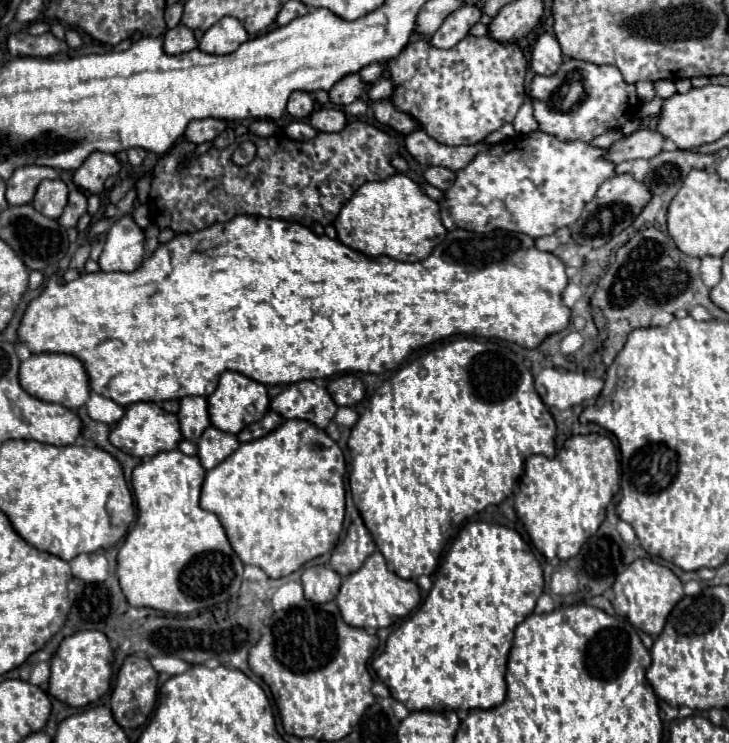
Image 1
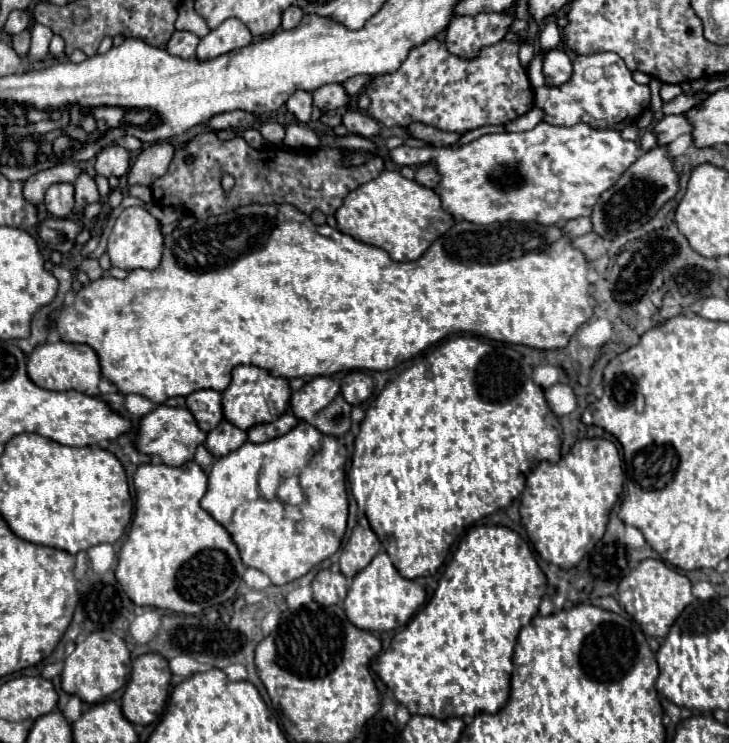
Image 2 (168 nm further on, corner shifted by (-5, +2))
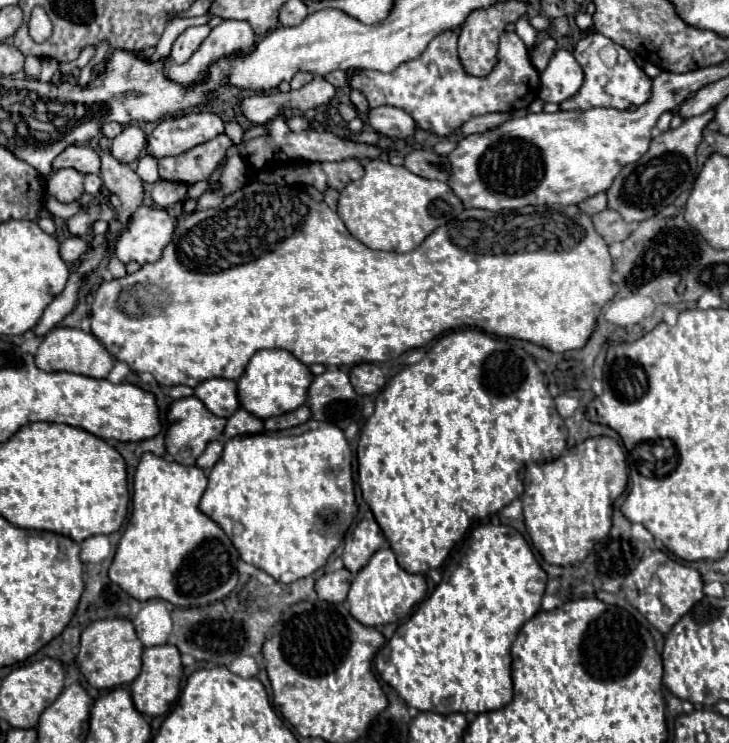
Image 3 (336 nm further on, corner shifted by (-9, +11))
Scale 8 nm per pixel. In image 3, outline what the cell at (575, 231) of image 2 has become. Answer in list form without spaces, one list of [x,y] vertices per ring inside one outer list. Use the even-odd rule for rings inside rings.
[[[599,194],[599,196],[591,196],[587,200],[583,200],[583,204],[579,204],[579,210],[587,216],[595,216],[599,214],[601,210],[607,208],[607,196],[605,194]]]

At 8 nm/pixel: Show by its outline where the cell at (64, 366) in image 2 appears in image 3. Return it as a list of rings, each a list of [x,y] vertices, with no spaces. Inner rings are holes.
[[[53,328],[43,336],[35,354],[35,364],[45,372],[73,372],[91,378],[105,378],[113,368],[113,356],[91,332],[79,328]]]

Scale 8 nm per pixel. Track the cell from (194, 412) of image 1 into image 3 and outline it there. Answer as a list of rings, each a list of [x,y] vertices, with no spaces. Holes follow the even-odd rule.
[[[211,378],[195,388],[195,396],[219,418],[229,418],[237,408],[237,384],[227,378]]]

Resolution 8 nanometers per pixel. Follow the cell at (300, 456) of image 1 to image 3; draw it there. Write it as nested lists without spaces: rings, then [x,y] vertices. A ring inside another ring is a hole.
[[[307,420],[305,424],[299,424],[295,428],[287,428],[287,430],[279,430],[275,432],[263,432],[263,434],[253,434],[253,436],[235,436],[231,440],[225,442],[223,446],[223,456],[219,458],[219,462],[211,468],[209,472],[209,486],[199,502],[199,508],[203,514],[207,514],[213,522],[217,522],[225,534],[231,538],[233,546],[237,548],[241,560],[255,564],[257,568],[265,570],[269,576],[273,576],[277,582],[289,584],[295,582],[299,578],[305,578],[309,574],[313,574],[315,570],[319,570],[329,554],[339,546],[339,542],[343,540],[349,524],[353,522],[355,514],[357,514],[357,504],[355,504],[355,492],[353,492],[353,474],[351,474],[351,448],[349,442],[343,434],[341,428],[335,428],[333,424],[323,424],[319,420]]]

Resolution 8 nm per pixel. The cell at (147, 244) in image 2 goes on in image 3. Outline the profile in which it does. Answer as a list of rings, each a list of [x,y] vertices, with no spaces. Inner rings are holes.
[[[141,204],[129,218],[127,226],[119,234],[115,242],[115,256],[127,264],[129,260],[135,260],[139,264],[145,262],[155,262],[161,256],[161,250],[171,242],[173,238],[173,218],[169,216],[167,210],[157,208],[157,206],[145,206]]]

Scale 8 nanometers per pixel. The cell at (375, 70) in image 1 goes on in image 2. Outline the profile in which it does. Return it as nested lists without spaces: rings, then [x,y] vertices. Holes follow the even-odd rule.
[[[357,75],[357,77],[347,79],[347,81],[343,83],[343,89],[345,89],[345,93],[347,93],[349,97],[357,97],[357,93],[363,91],[363,87],[367,85],[367,81],[369,81],[369,77],[365,77],[365,75]]]

